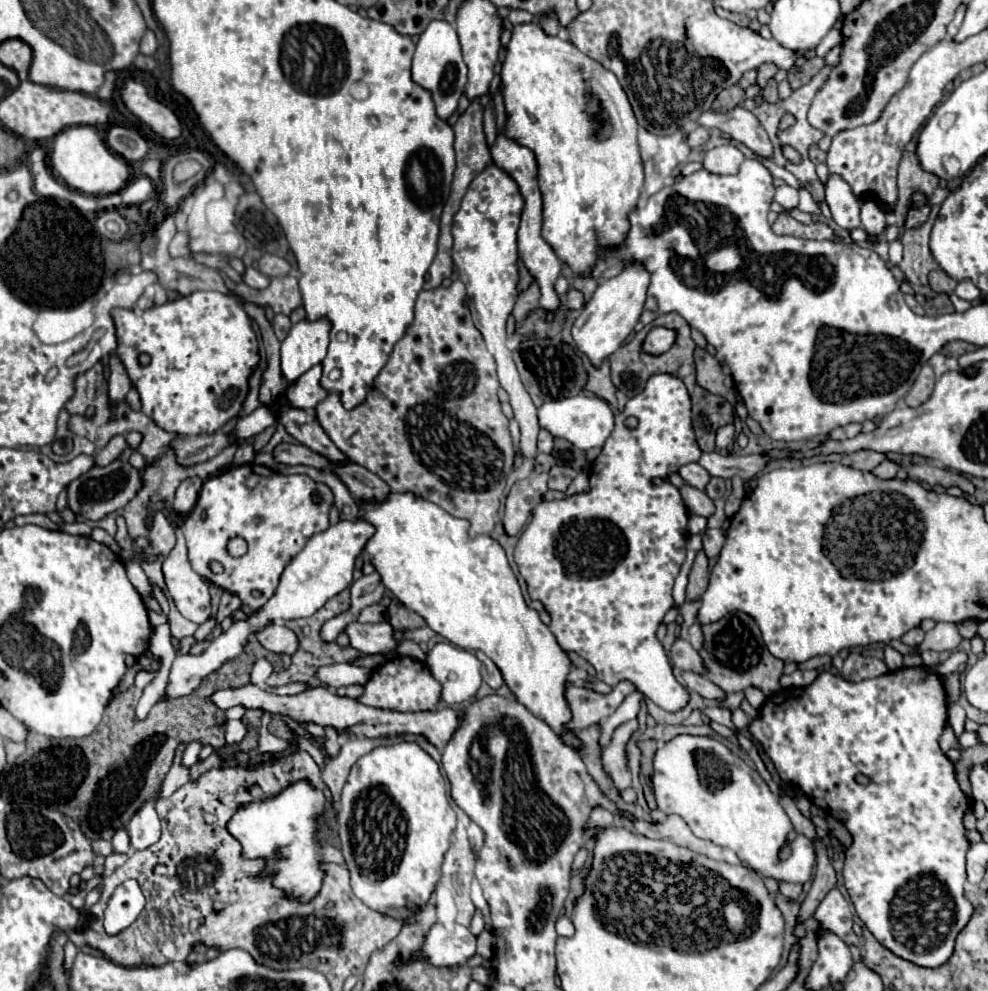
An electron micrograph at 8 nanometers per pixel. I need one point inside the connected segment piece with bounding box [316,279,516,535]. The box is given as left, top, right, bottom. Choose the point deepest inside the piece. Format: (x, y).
(432, 426)

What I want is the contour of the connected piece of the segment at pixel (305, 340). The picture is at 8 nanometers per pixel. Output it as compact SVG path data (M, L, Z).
M326 319L300 321L290 329L280 353L286 385L294 385L308 369L322 363L328 349L328 333L330 323Z

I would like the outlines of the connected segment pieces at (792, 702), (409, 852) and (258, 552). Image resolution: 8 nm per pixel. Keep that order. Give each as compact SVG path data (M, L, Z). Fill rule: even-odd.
M902 667L898 671L880 675L876 679L864 679L860 683L850 683L850 681L840 679L838 675L824 671L808 687L780 689L776 695L768 697L760 709L760 717L756 721L752 721L748 727L750 733L764 745L764 751L774 761L774 767L776 767L778 775L782 777L782 781L800 787L816 807L828 811L832 817L842 821L846 825L846 829L852 833L854 841L846 851L842 877L844 877L844 885L848 889L850 901L852 901L858 917L872 931L872 935L876 935L876 939L880 939L880 943L884 943L884 947L888 947L892 953L896 953L902 959L908 959L920 967L938 967L938 965L946 963L948 957L952 955L956 935L964 929L964 925L968 923L968 919L972 915L972 905L964 897L964 883L966 883L964 857L968 851L968 841L964 837L964 825L962 825L962 817L972 807L972 803L958 787L954 765L938 747L938 737L942 735L946 719L948 719L946 693L944 693L944 685L942 685L940 677L924 667ZM856 775L870 777L870 783L866 783L866 785L858 783Z
M400 741L394 745L380 745L354 763L342 789L338 825L354 895L376 911L406 919L428 901L440 879L440 865L456 827L456 813L450 807L446 781L438 763L416 741Z
M250 463L230 467L204 481L194 509L182 521L190 565L210 583L236 593L244 605L258 609L276 591L280 573L288 561L302 551L314 533L330 527L328 511L332 503L332 491L324 483L312 481L308 475L282 475L268 467L256 469ZM312 495L318 495L320 503L314 503ZM202 511L206 511L204 519L200 517ZM232 537L244 537L248 543L248 553L240 559L234 559L226 549ZM212 561L224 565L222 575L210 571ZM254 591L260 595L256 597Z

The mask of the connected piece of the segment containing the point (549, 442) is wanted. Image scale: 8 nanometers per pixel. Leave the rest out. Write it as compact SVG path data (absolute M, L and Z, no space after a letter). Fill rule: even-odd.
M542 429L538 435L538 451L540 453L552 453L552 447L554 447L554 437Z

